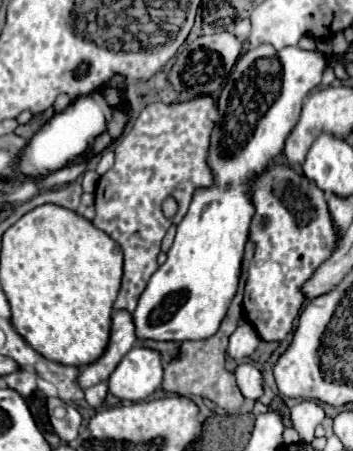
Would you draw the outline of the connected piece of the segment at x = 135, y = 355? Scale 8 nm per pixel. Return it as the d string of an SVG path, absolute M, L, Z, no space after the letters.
M133 347L111 373L109 393L121 401L143 401L163 381L161 357L153 349Z

